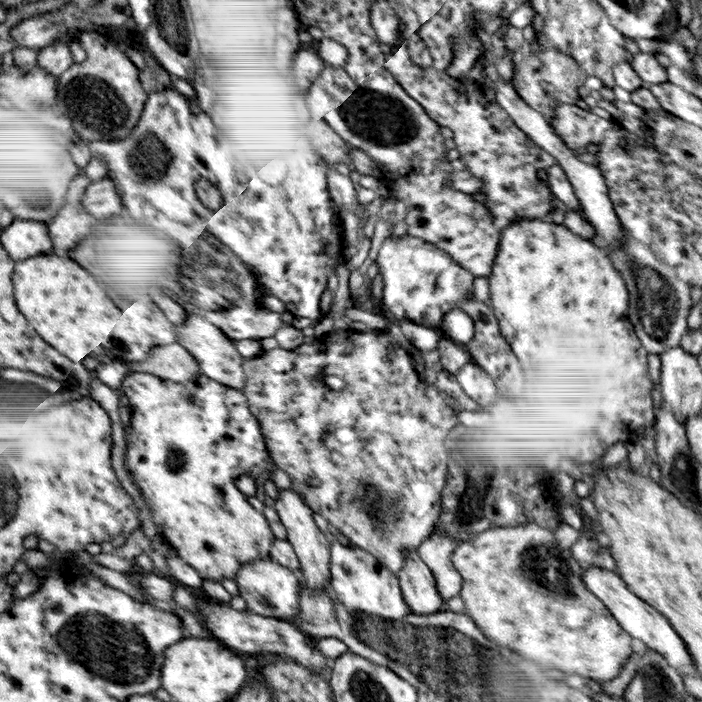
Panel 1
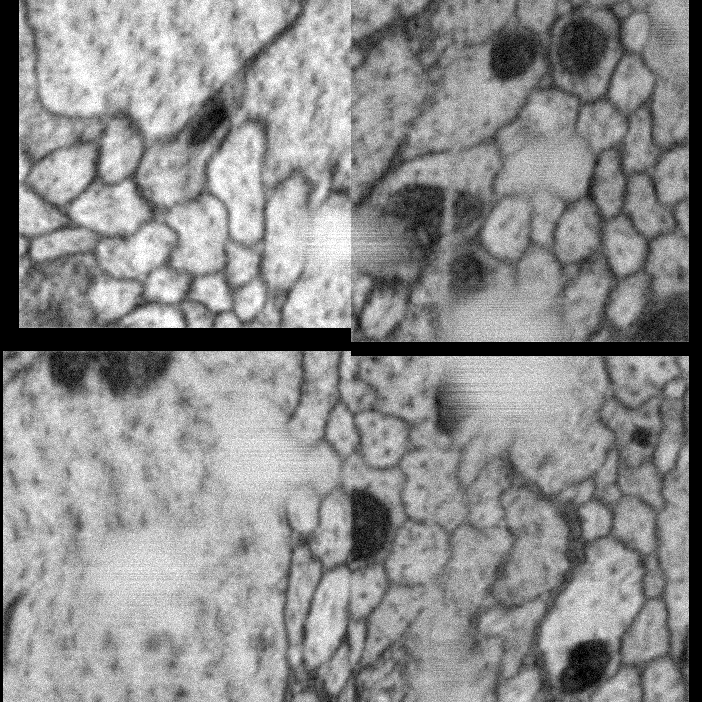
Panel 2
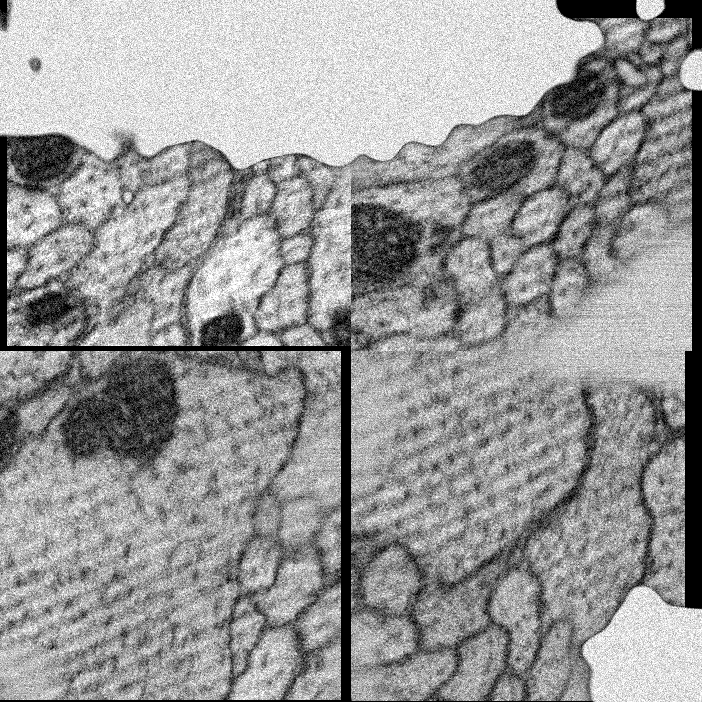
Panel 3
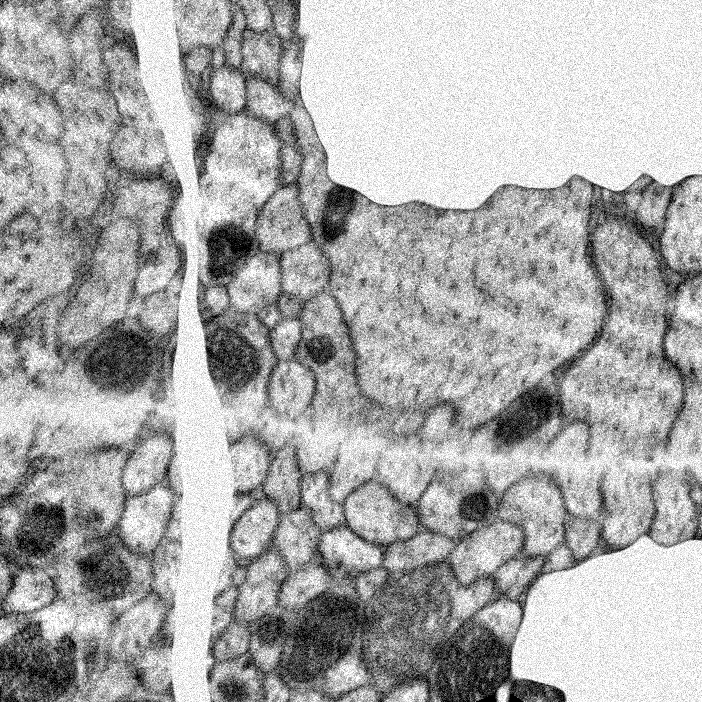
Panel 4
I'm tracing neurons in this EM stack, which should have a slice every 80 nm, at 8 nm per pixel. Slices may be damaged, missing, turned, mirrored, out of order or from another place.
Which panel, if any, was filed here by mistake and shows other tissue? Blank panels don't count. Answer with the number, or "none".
1

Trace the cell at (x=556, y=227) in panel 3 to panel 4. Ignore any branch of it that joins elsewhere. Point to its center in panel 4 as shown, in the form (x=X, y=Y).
(x=244, y=467)

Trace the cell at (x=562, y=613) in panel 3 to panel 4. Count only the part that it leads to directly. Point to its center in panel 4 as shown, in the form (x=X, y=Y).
(x=626, y=387)

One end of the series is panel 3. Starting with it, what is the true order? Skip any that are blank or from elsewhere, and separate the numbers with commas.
3, 2, 4

